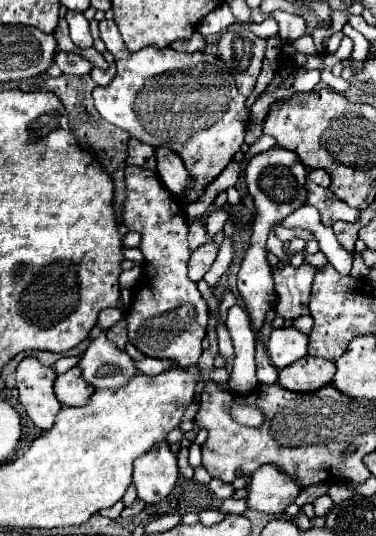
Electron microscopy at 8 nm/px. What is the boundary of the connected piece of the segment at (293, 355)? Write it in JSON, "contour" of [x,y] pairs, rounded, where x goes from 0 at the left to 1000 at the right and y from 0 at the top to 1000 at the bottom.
{"contour":[[[753,608],[753,612],[726,612],[710,638],[710,657],[726,683],[747,690],[806,668],[816,660],[816,642],[822,642],[816,623],[806,623],[785,608]]]}

